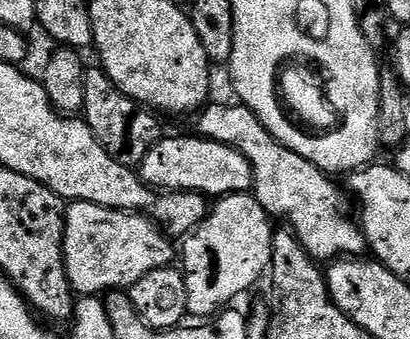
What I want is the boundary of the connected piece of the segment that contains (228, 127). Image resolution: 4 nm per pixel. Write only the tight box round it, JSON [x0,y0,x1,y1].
[196,103,367,262]

